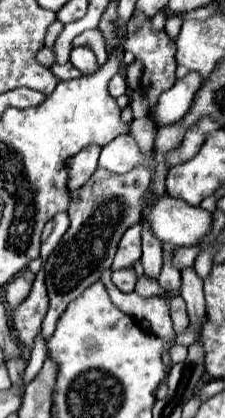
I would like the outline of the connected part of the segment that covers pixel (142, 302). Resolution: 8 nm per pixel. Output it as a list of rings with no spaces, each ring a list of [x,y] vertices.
[[[110,269],[104,271],[100,281],[106,285],[112,303],[124,309],[124,313],[148,321],[158,337],[170,339],[174,335],[174,329],[172,329],[172,319],[168,315],[168,301],[164,301],[164,297],[140,297],[138,293],[122,293],[110,281],[110,273],[112,273]]]

